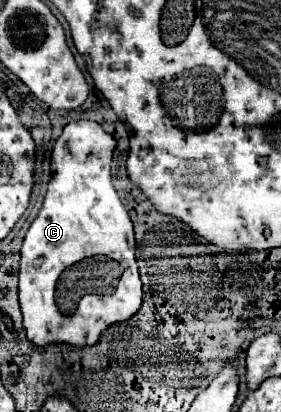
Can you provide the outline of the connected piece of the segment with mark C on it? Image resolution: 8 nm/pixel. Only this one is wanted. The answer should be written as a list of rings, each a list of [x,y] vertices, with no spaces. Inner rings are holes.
[[[78,120],[70,122],[62,136],[56,140],[52,150],[52,180],[48,182],[48,192],[44,198],[44,206],[36,220],[32,222],[30,230],[26,232],[24,244],[22,244],[22,262],[20,262],[20,308],[24,316],[24,330],[28,342],[34,346],[46,348],[50,344],[68,344],[68,346],[94,346],[100,338],[100,334],[122,320],[132,318],[142,304],[142,282],[136,266],[136,242],[134,242],[134,230],[128,212],[124,210],[116,190],[112,188],[110,180],[110,164],[112,164],[112,152],[116,148],[116,140],[102,130],[100,124],[90,120]],[[88,256],[108,256],[124,268],[124,274],[120,278],[120,284],[112,296],[84,296],[80,300],[80,306],[74,316],[60,314],[56,302],[54,302],[54,290],[60,274],[72,266],[82,262]]]

